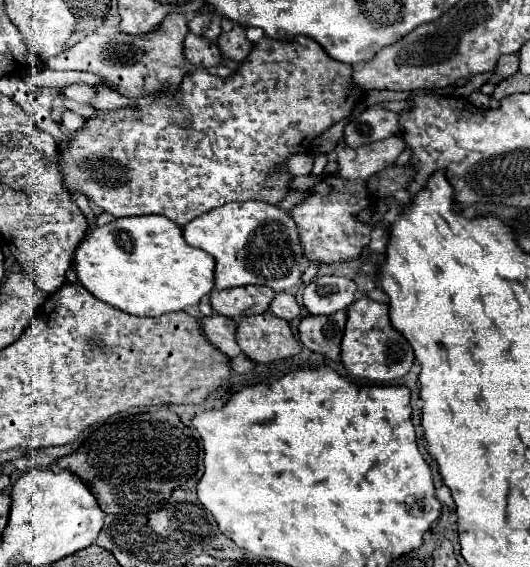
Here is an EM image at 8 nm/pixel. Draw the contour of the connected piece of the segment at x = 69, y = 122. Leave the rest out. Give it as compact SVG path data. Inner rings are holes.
M65 110L63 112L63 128L69 132L69 134L75 134L75 132L79 132L79 130L83 130L83 124L85 122L85 118L83 116L79 116L79 114L75 114L75 112L71 112L71 110Z

